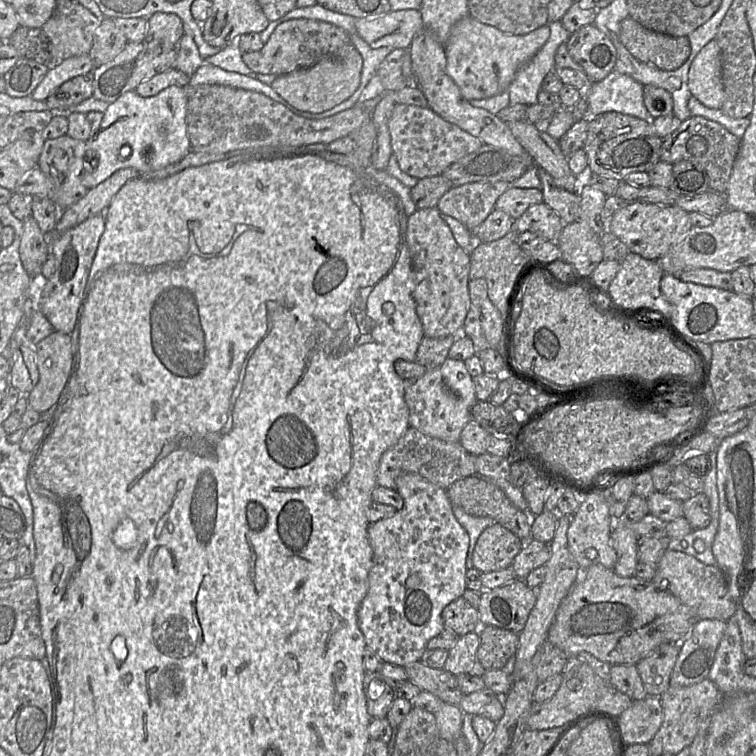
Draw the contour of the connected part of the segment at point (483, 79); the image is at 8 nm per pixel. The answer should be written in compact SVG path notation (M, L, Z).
M471 15L457 21L451 28L444 43L447 58L446 72L459 87L466 100L490 98L506 91L519 68L528 62L542 48L550 36L550 29L544 25L525 35L506 34L499 29L484 24Z

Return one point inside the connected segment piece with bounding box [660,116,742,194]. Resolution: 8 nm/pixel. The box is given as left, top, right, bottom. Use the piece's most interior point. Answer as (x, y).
(706, 143)

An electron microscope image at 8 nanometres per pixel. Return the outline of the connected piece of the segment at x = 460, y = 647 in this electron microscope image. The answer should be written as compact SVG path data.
M478 631L459 636L455 645L448 650L448 657L444 668L454 675L469 673L479 647L480 637Z

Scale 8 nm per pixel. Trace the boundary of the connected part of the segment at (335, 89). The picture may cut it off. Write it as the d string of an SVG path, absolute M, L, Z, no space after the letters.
M353 44L343 46L331 57L322 58L311 67L277 76L271 88L293 107L321 113L347 100L360 85L363 60Z

